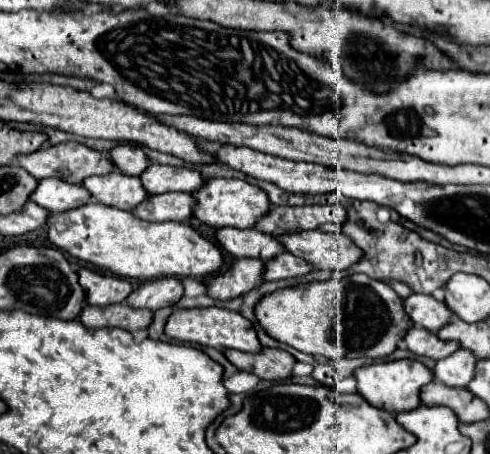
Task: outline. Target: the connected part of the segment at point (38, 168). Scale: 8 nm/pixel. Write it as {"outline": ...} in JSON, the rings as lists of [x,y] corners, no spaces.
{"outline":[[[76,141],[58,143],[58,145],[52,145],[52,147],[40,147],[34,153],[20,155],[18,165],[22,169],[26,169],[36,179],[58,177],[58,179],[64,179],[64,181],[70,181],[70,183],[82,183],[90,175],[106,175],[106,173],[110,173],[114,169],[112,161],[104,153],[94,151],[94,149],[90,149],[90,147],[82,145],[82,143],[76,143]]]}

